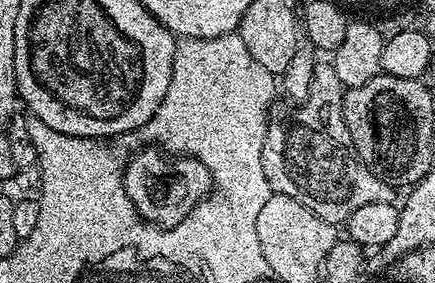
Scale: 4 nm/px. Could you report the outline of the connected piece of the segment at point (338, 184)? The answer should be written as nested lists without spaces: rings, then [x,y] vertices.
[[[331,66],[317,67],[307,100],[299,101],[300,109],[292,120],[269,123],[262,146],[262,170],[266,170],[273,193],[302,202],[334,226],[347,222],[354,210],[370,206],[370,202],[391,201],[394,195],[392,185],[368,169],[356,152],[344,117],[345,91]]]

